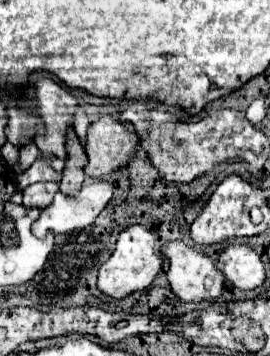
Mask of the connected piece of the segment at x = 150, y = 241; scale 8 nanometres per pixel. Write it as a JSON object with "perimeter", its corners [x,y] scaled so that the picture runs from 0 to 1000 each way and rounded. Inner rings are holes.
{"perimeter":[[[504,629],[504,635],[474,635],[467,646],[452,646],[437,663],[437,680],[430,680],[430,702],[415,708],[400,736],[385,736],[370,747],[363,815],[407,837],[452,843],[452,837],[481,831],[489,820],[548,809],[563,798],[563,787],[578,781],[578,770],[600,758],[600,725],[593,725],[593,713],[578,713],[570,680],[578,680],[570,657],[556,646],[541,646],[533,635]]]}

